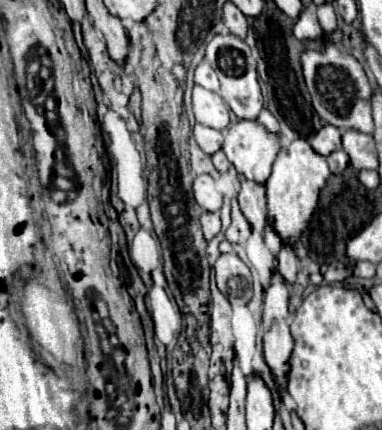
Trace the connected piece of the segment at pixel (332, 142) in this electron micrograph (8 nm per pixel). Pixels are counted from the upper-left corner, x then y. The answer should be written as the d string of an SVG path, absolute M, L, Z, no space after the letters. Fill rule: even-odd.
M325 125L315 137L310 137L309 142L319 155L327 157L333 151L341 149L341 131L335 129L333 125Z

